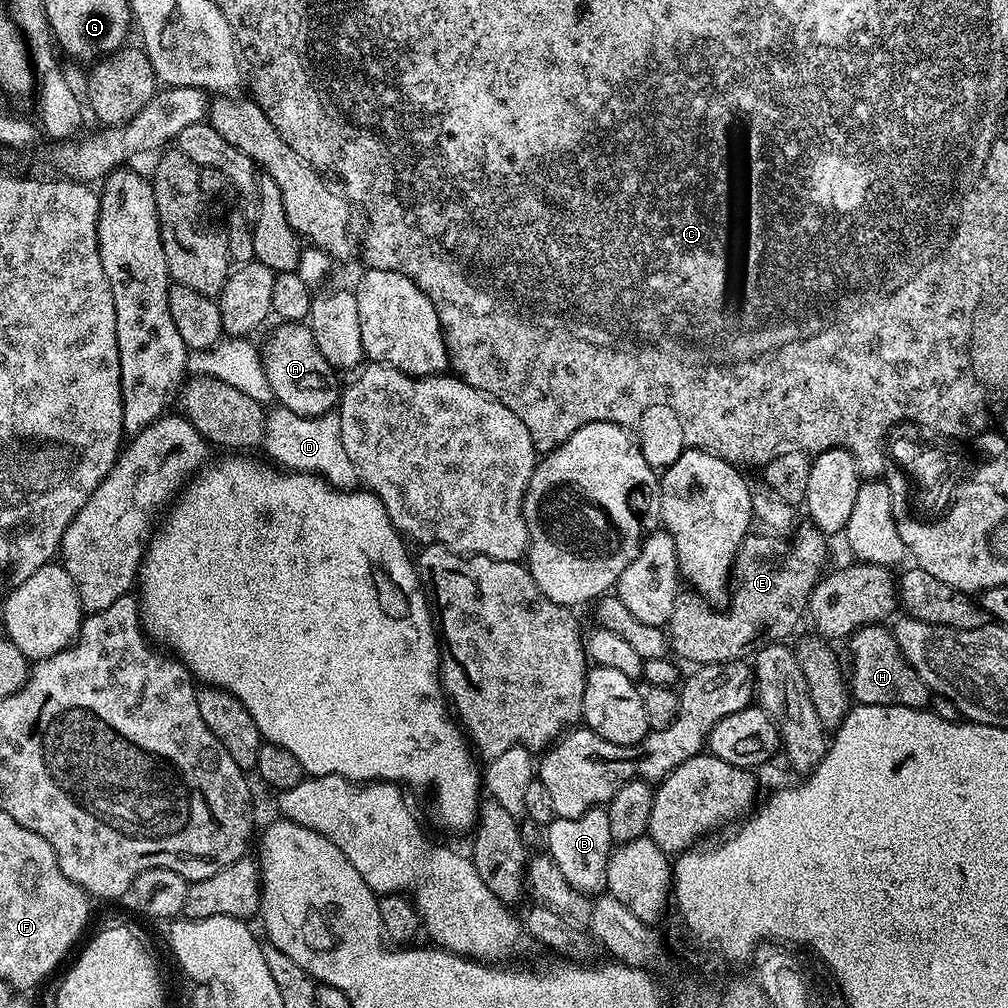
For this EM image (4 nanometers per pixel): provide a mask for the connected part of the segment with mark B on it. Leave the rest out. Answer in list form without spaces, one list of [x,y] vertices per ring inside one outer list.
[[[607,807],[588,808],[586,814],[573,820],[552,818],[548,824],[547,855],[552,857],[552,863],[558,866],[558,870],[562,870],[562,876],[570,887],[589,898],[603,893],[608,887],[606,870],[613,847]]]

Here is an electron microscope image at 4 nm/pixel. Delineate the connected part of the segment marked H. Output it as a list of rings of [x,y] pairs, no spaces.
[[[883,623],[868,624],[847,637],[848,664],[846,662],[847,684],[851,699],[856,704],[877,704],[878,706],[906,706],[907,708],[929,707],[934,695],[932,689],[918,678],[918,674],[906,662],[900,652],[895,635],[884,629]]]

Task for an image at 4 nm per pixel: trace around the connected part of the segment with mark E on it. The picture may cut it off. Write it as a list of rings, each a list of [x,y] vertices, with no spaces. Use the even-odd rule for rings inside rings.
[[[808,522],[801,523],[791,538],[763,535],[749,534],[740,543],[732,566],[732,605],[725,612],[715,612],[715,607],[699,594],[676,597],[672,616],[666,623],[666,635],[671,651],[677,652],[675,655],[681,661],[689,660],[692,666],[739,661],[747,657],[747,652],[755,653],[765,644],[787,641],[800,619],[805,619],[808,597],[830,564],[829,541],[825,533]]]

